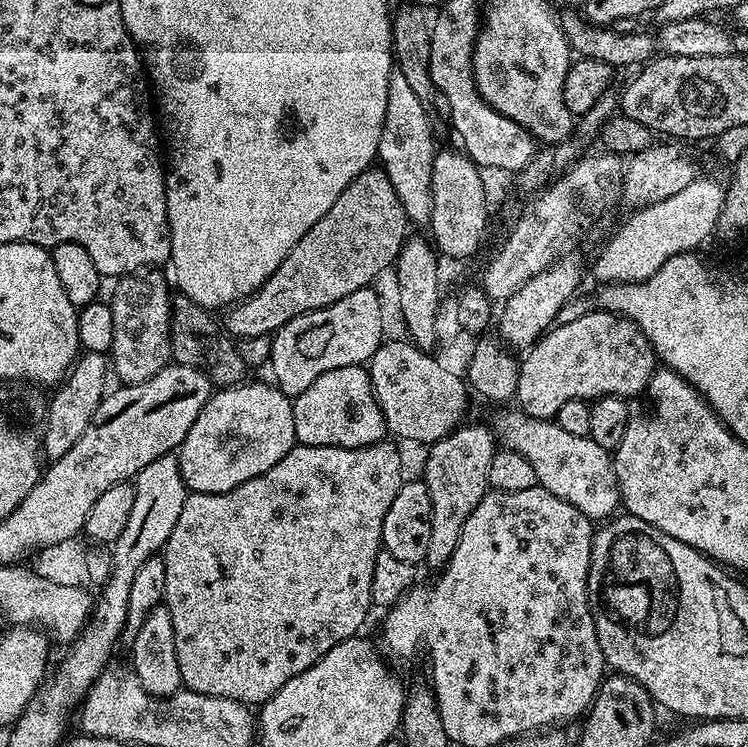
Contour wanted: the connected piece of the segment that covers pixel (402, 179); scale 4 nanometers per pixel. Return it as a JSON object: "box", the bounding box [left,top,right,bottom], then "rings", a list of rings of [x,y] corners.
{"box":[378,70,438,225],"rings":[[[399,70],[393,71],[390,90],[386,90],[386,118],[378,160],[413,225],[427,225],[432,219],[432,175],[438,143],[436,144],[436,136],[432,133],[433,117],[430,112],[428,117],[424,104],[425,97],[414,94],[410,82],[406,82],[406,74]]]}

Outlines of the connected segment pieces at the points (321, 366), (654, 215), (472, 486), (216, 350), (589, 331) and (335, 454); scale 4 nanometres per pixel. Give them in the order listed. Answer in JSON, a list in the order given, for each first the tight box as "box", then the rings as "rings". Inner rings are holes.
[{"box":[270,286,384,398],"rings":[[[369,286],[348,294],[330,307],[296,316],[277,329],[270,350],[273,381],[289,398],[302,394],[326,370],[340,366],[365,365],[383,344],[384,306]]]},{"box":[592,178,725,284],"rings":[[[698,178],[671,198],[635,209],[633,216],[605,242],[592,264],[599,283],[635,284],[653,276],[670,258],[699,249],[699,244],[716,231],[718,214],[724,205],[724,189],[725,185],[716,180]]]},{"box":[422,424,498,569],"rings":[[[468,424],[456,429],[448,436],[437,440],[427,449],[422,479],[428,487],[432,506],[432,526],[428,539],[427,567],[444,569],[450,562],[458,540],[462,538],[462,528],[466,520],[489,492],[490,462],[498,450],[498,437],[491,427],[484,424]]]},{"box":[172,295,249,389],"rings":[[[173,295],[172,298],[172,360],[182,366],[202,368],[217,389],[233,388],[249,379],[248,364],[235,348],[233,337],[221,334],[221,325],[207,308],[198,306],[189,296]]]},{"box":[515,310,658,420],"rings":[[[595,310],[568,322],[561,321],[550,328],[527,351],[519,370],[515,399],[519,409],[539,420],[553,419],[559,407],[574,400],[593,401],[606,396],[634,398],[640,395],[658,367],[658,357],[641,328],[625,316]]]},{"box":[162,443,406,706],"rings":[[[388,443],[371,444],[365,448],[331,448],[330,446],[297,444],[295,448],[290,449],[286,454],[286,458],[282,458],[277,464],[270,466],[270,470],[250,478],[250,482],[242,482],[242,486],[234,486],[225,492],[192,492],[186,496],[185,505],[182,506],[178,522],[175,523],[174,530],[162,549],[162,557],[166,562],[166,586],[164,587],[163,603],[170,610],[170,620],[174,622],[174,646],[178,650],[180,682],[187,691],[206,694],[207,696],[217,696],[218,698],[230,698],[231,700],[237,700],[239,704],[259,706],[264,701],[272,699],[274,694],[278,694],[278,690],[282,690],[282,686],[286,686],[286,682],[290,682],[292,676],[297,676],[306,670],[310,670],[310,666],[314,666],[327,652],[334,650],[334,646],[338,646],[338,642],[349,640],[351,636],[357,635],[363,629],[360,627],[363,626],[364,619],[368,616],[368,611],[373,611],[374,608],[372,595],[370,594],[370,582],[374,582],[374,562],[382,550],[382,522],[386,518],[386,510],[390,510],[390,502],[394,502],[394,494],[398,494],[401,484],[406,479],[403,462],[400,461],[400,456],[396,453],[395,446]]]}]

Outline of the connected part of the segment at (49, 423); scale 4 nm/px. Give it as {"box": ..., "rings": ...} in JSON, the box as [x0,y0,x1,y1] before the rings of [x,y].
{"box":[42,352,110,461],"rings":[[[84,352],[53,391],[57,392],[53,394],[52,400],[50,396],[42,437],[42,452],[49,461],[62,458],[62,454],[66,454],[66,450],[70,450],[70,446],[74,446],[74,442],[86,434],[86,426],[90,426],[98,406],[104,401],[109,387],[108,376],[110,380],[109,357],[103,352]]]}

